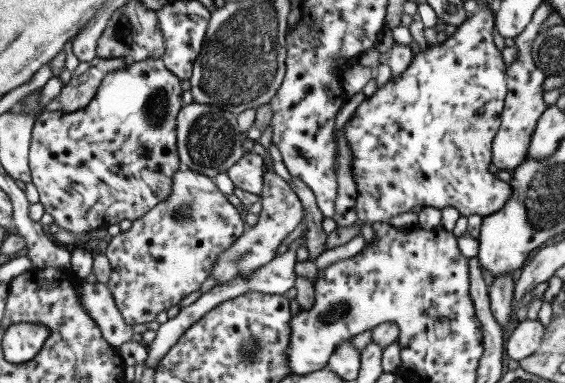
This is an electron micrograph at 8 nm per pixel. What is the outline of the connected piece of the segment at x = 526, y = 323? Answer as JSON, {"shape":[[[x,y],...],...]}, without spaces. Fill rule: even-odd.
{"shape":[[[521,320],[513,333],[507,339],[507,354],[509,359],[517,361],[524,360],[527,356],[534,354],[541,345],[544,336],[544,325],[537,320]]]}

